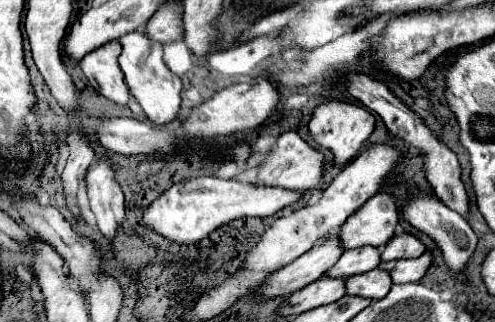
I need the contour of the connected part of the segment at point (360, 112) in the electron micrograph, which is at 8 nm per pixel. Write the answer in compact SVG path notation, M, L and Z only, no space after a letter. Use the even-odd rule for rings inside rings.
M331 99L329 103L323 101L313 109L313 117L309 121L309 133L315 139L315 143L323 149L329 149L335 155L335 165L349 163L363 147L365 139L373 133L375 117L357 103L343 103Z

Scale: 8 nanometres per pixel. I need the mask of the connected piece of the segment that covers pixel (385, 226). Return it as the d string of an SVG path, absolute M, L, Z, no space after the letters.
M377 193L357 213L353 213L339 229L339 239L345 249L363 245L385 245L401 219L401 209L391 193Z

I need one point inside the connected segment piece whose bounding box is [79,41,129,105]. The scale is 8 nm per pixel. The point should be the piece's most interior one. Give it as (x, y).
(101, 67)

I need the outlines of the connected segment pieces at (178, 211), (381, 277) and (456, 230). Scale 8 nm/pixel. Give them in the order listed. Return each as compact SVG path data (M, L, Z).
M197 177L175 183L155 203L151 203L141 219L159 235L175 243L197 243L217 227L237 217L269 217L279 209L303 199L303 191L287 191L283 187L257 187L257 183L243 183L235 179Z
M379 267L361 275L353 275L345 281L347 287L347 295L361 295L361 297L369 297L369 299L381 299L389 293L393 283L389 283L389 275L385 275L385 271L381 271Z
M419 193L413 195L413 201L403 209L403 219L409 221L413 227L417 227L419 231L427 233L437 247L441 249L447 267L455 273L455 275L463 275L465 267L477 247L477 235L473 233L473 229L469 227L467 219L461 217L457 211L449 209L447 205L443 205L435 195L427 195L427 193Z

